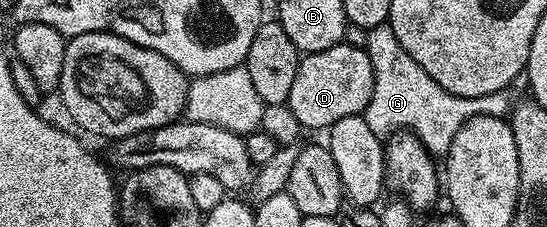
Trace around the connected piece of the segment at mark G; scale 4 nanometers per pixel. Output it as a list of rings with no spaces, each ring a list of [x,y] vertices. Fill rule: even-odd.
[[[387,23],[368,30],[368,38],[363,49],[367,51],[374,71],[374,91],[370,95],[370,103],[362,115],[366,119],[366,123],[370,123],[370,131],[374,131],[374,135],[378,135],[381,139],[387,138],[397,131],[407,131],[409,134],[415,135],[428,148],[429,153],[447,155],[450,151],[450,143],[454,143],[454,135],[458,131],[458,127],[462,127],[462,123],[466,123],[478,115],[504,117],[514,104],[513,98],[508,98],[507,92],[478,95],[477,97],[450,95],[450,91],[438,87],[438,83],[434,83],[434,79],[430,79],[430,75],[426,75],[426,71],[422,71],[422,67],[418,67],[418,63],[414,63],[414,59],[410,59],[410,55],[406,55],[406,51],[402,51],[402,43],[398,43],[394,31]]]

